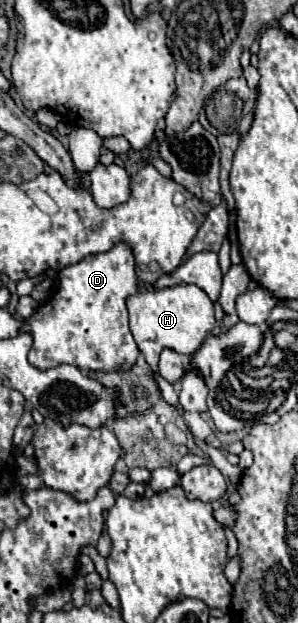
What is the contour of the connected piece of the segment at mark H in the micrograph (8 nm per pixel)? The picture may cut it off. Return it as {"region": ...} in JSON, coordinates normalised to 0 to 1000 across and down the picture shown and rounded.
{"region":[[[651,456],[624,459],[577,459],[577,462],[544,462],[544,465],[497,465],[497,469],[456,469],[423,482],[430,501],[436,501],[436,533],[483,571],[483,578],[503,584],[503,591],[520,597],[523,613],[547,639],[581,652],[607,655],[597,636],[577,616],[534,604],[527,587],[537,565],[550,559],[570,559],[597,568],[644,571],[685,539],[711,530],[718,523],[718,494],[705,478]]]}

